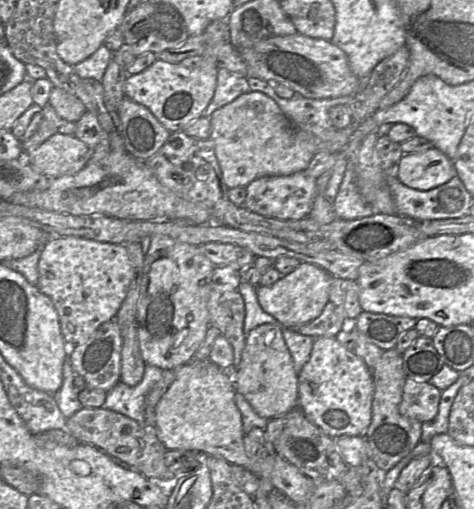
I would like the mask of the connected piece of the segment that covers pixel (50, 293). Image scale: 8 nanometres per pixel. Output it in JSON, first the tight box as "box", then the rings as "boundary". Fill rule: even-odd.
{"box":[37,236,133,346],"boundary":[[[52,236],[41,248],[38,274],[37,287],[51,299],[57,310],[65,341],[78,346],[85,343],[102,324],[116,318],[133,279],[133,266],[123,244],[98,242],[76,236]]]}

